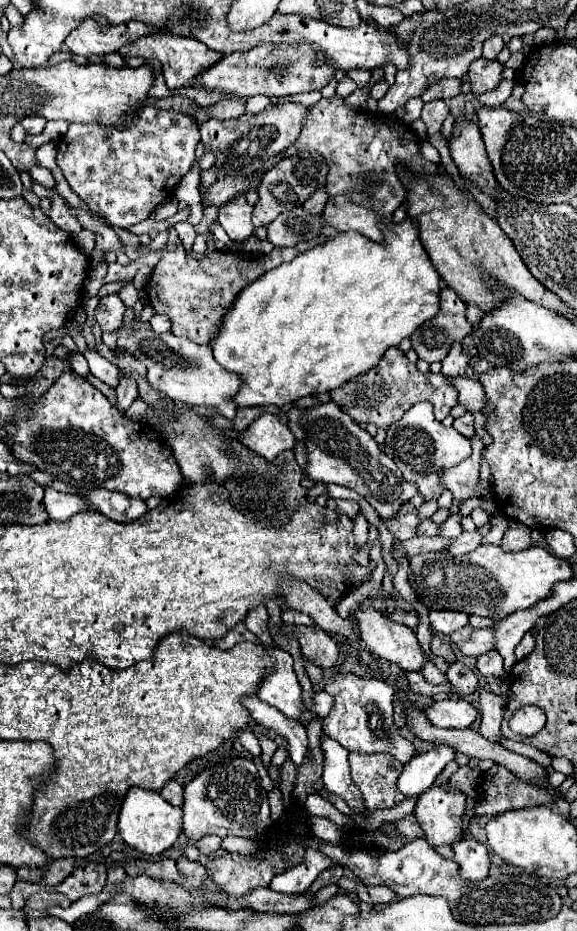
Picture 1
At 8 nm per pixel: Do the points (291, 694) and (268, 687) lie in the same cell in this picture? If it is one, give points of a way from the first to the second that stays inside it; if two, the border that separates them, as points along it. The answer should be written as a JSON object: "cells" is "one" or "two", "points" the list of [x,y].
{"cells":"one","points":[[290,695]]}

